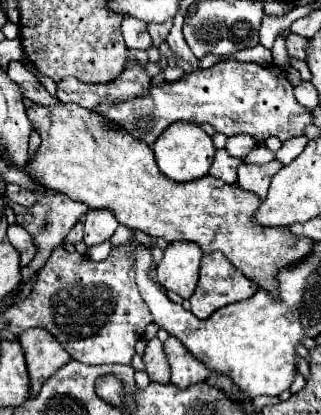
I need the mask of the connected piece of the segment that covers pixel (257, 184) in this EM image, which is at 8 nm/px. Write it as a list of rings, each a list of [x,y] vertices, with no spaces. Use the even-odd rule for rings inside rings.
[[[270,161],[264,165],[254,165],[254,163],[242,163],[238,167],[238,187],[256,193],[260,199],[266,197],[270,179],[274,177],[274,173],[282,169],[280,161]]]

